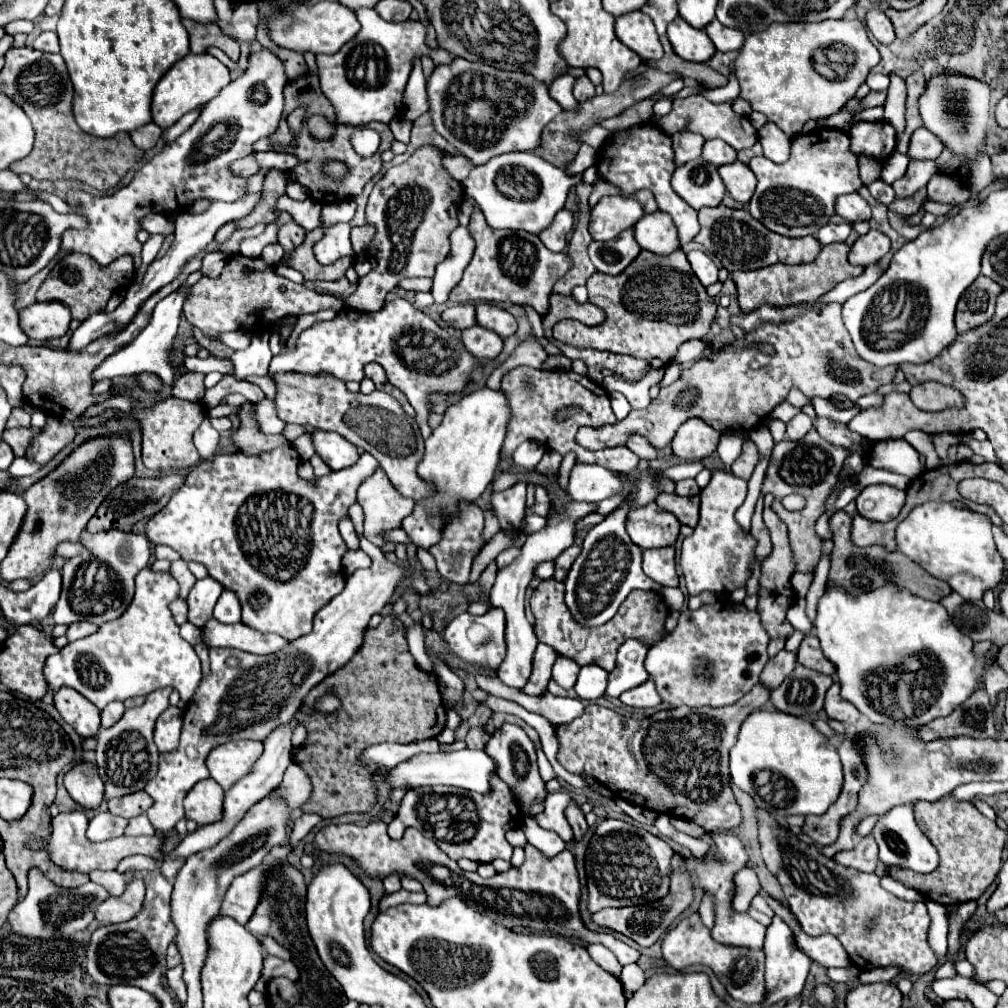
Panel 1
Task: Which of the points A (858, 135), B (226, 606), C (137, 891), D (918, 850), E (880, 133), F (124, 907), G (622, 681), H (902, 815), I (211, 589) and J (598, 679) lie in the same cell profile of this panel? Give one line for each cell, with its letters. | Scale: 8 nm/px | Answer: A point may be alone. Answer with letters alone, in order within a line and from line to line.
A E
B
C F
D H
G
I
J

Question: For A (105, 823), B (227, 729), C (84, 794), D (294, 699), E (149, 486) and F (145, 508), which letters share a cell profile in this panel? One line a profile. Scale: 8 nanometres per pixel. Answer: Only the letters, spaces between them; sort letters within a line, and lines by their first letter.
A
B D
C
E F

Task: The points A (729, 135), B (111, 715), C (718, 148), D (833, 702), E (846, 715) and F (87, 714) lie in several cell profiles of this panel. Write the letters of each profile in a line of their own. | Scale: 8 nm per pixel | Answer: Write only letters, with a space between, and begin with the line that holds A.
A
B
C
D E
F

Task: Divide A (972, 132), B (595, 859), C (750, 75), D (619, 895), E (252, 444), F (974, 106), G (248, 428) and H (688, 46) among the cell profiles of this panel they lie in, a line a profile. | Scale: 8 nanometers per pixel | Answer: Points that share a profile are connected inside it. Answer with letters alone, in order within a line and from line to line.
A F
B D
C
E G
H

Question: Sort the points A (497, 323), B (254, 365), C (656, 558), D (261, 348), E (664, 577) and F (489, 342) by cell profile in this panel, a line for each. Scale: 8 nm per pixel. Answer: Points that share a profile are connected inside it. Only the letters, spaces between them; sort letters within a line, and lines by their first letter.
A
B D
C E
F

